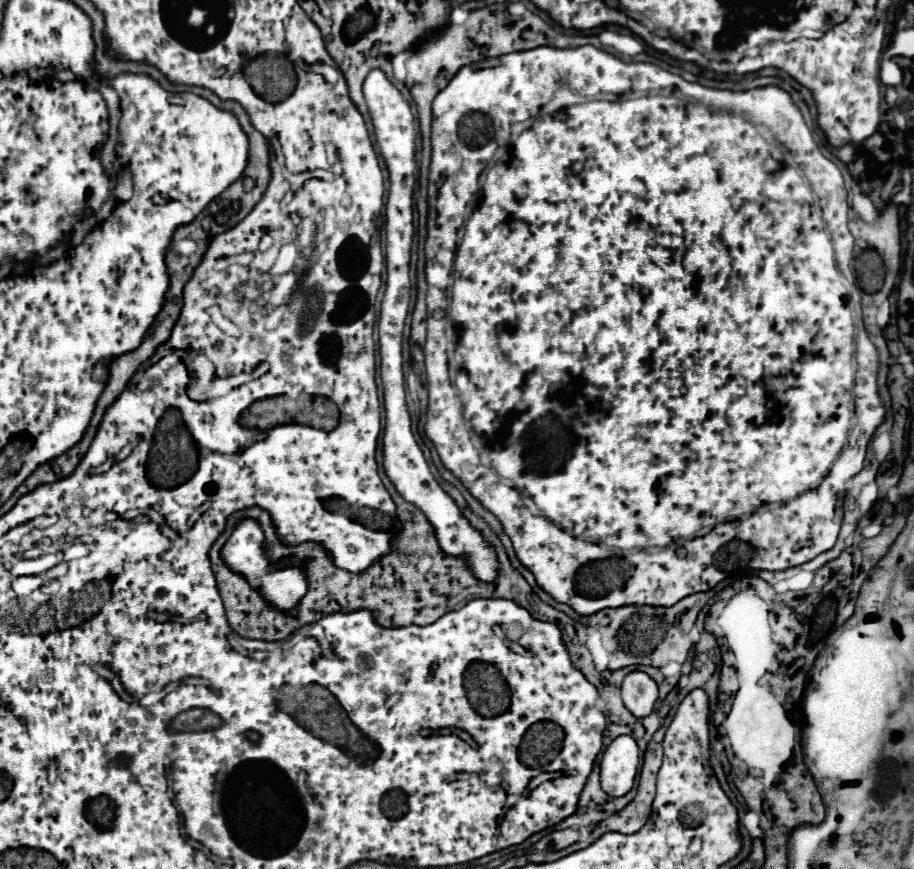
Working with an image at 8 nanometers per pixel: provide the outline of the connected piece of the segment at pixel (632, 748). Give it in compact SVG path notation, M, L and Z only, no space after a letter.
M628 735L616 737L604 751L600 763L600 781L602 789L610 797L626 795L636 777L636 769L640 763L640 751L634 739Z

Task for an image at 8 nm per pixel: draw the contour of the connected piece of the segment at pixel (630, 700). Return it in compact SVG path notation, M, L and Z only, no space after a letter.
M632 671L622 681L622 701L634 717L652 713L658 699L658 685L642 671Z

